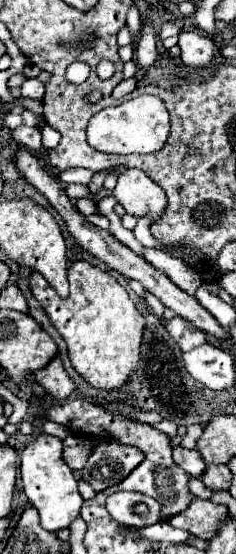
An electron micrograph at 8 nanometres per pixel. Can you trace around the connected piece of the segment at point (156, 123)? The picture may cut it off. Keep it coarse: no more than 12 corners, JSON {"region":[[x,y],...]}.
{"region":[[159,96],[97,112],[87,142],[105,154],[149,154],[169,136]]}

